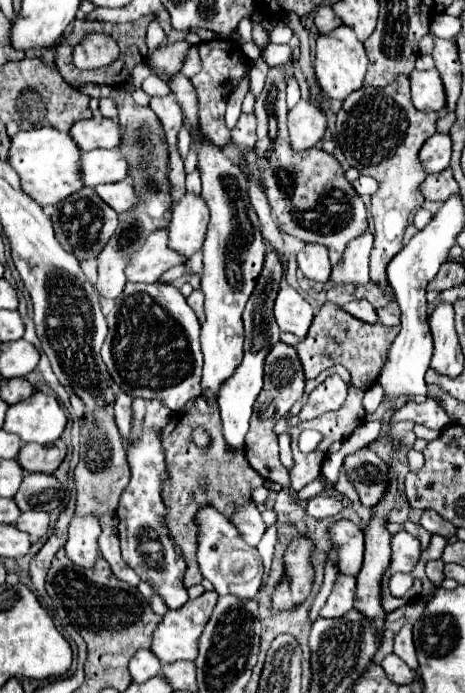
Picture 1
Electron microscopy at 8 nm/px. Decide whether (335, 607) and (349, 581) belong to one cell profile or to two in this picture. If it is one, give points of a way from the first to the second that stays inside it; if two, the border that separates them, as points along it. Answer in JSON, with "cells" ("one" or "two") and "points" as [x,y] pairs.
{"cells":"one","points":[[345,596]]}

